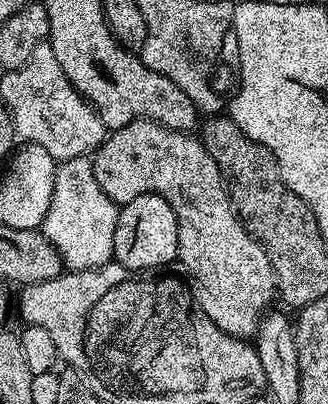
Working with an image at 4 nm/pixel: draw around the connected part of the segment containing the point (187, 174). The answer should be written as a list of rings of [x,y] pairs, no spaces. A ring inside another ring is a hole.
[[[135,119],[130,125],[111,132],[105,138],[95,152],[92,168],[98,185],[102,185],[102,193],[106,193],[106,197],[113,199],[117,205],[129,203],[134,201],[134,197],[143,195],[157,195],[168,202],[178,221],[178,259],[181,264],[184,262],[185,269],[192,274],[191,282],[199,308],[227,335],[251,340],[260,327],[260,320],[273,306],[272,298],[277,298],[276,274],[270,265],[270,257],[266,257],[260,242],[248,232],[236,214],[222,173],[203,142],[187,131],[171,131],[149,119]]]

